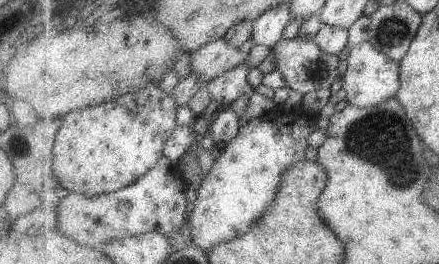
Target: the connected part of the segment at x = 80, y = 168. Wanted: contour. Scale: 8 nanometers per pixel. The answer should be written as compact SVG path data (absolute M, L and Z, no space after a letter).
M150 84L134 94L126 94L98 107L70 111L64 127L58 131L54 144L54 173L59 181L60 193L82 194L94 197L117 192L135 184L164 157L168 139L176 129L178 99L172 93L162 91L157 84Z

